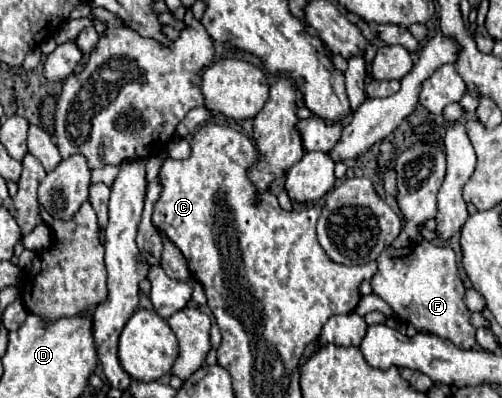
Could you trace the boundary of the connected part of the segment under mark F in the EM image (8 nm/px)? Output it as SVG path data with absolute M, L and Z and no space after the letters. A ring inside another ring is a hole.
M428 241L402 249L384 249L380 253L378 271L370 279L372 291L382 297L394 313L416 327L416 331L434 333L460 345L460 349L472 349L476 345L476 329L470 325L470 311L464 303L464 285L458 277L456 255L450 247L436 247Z

